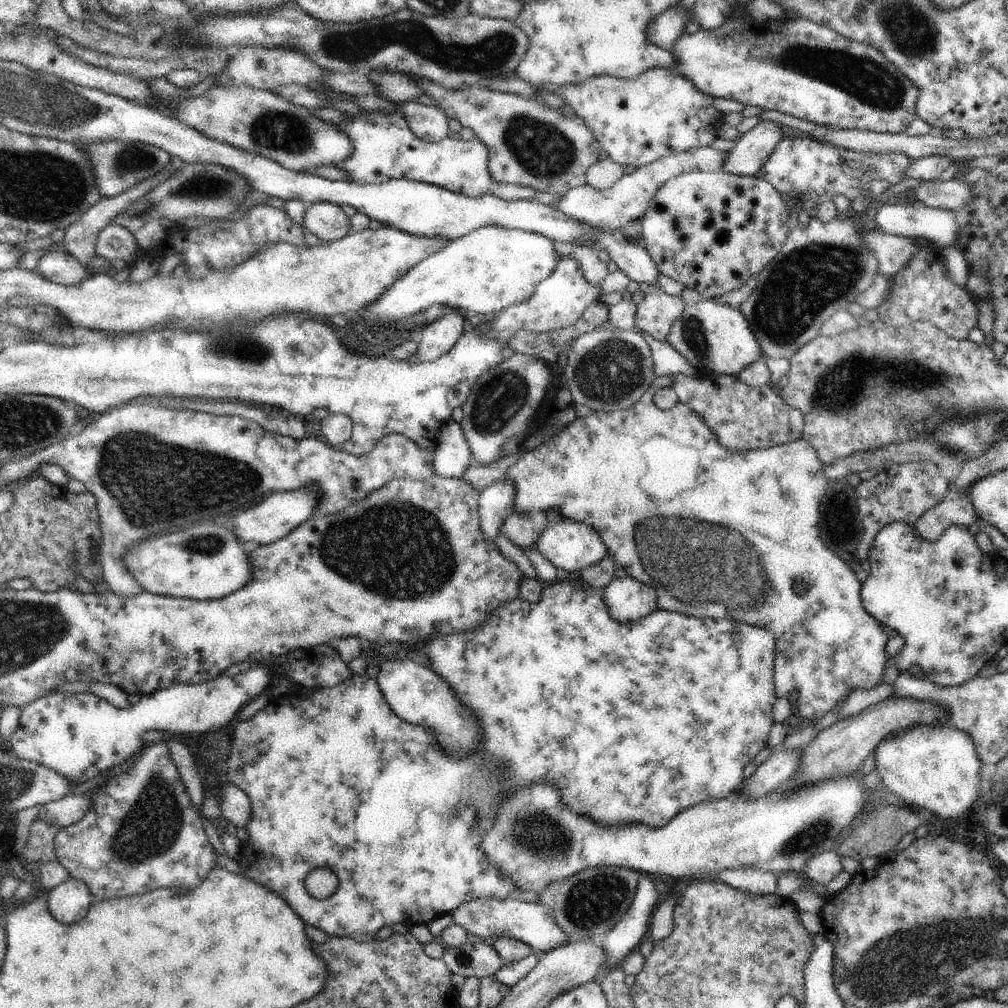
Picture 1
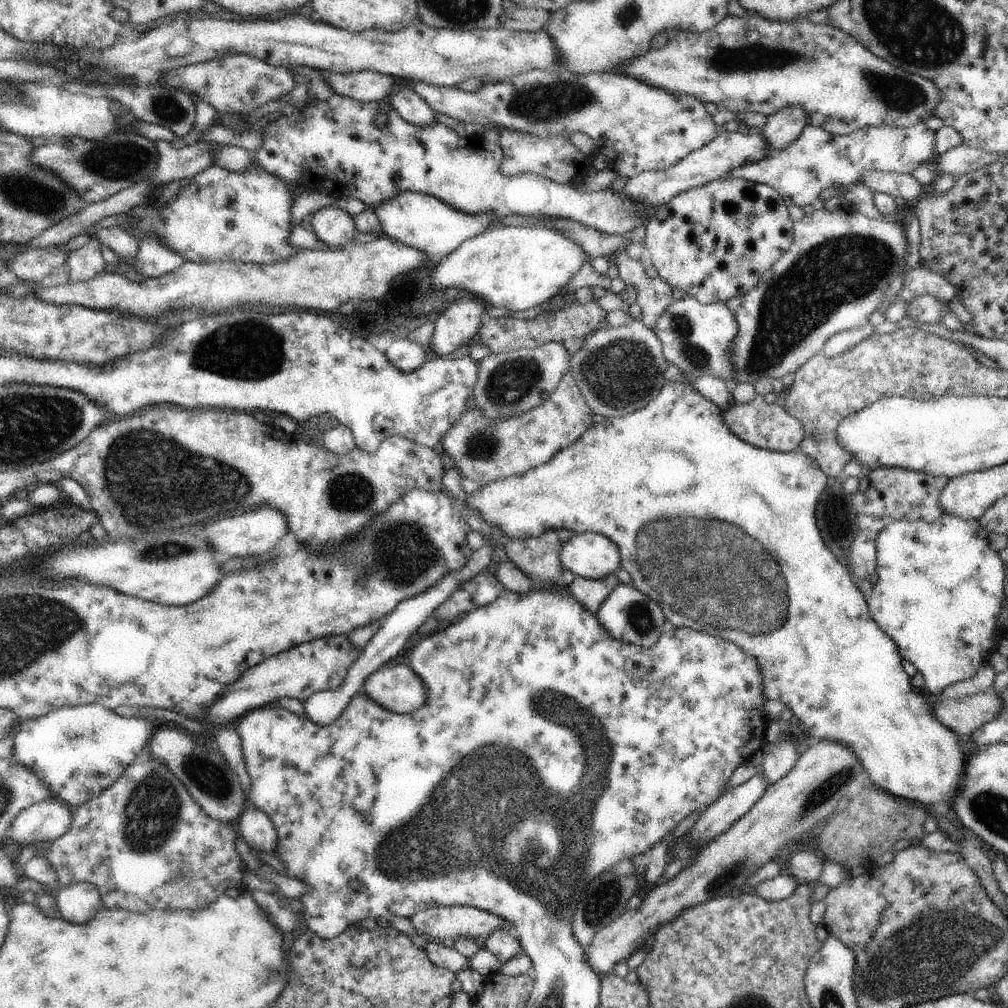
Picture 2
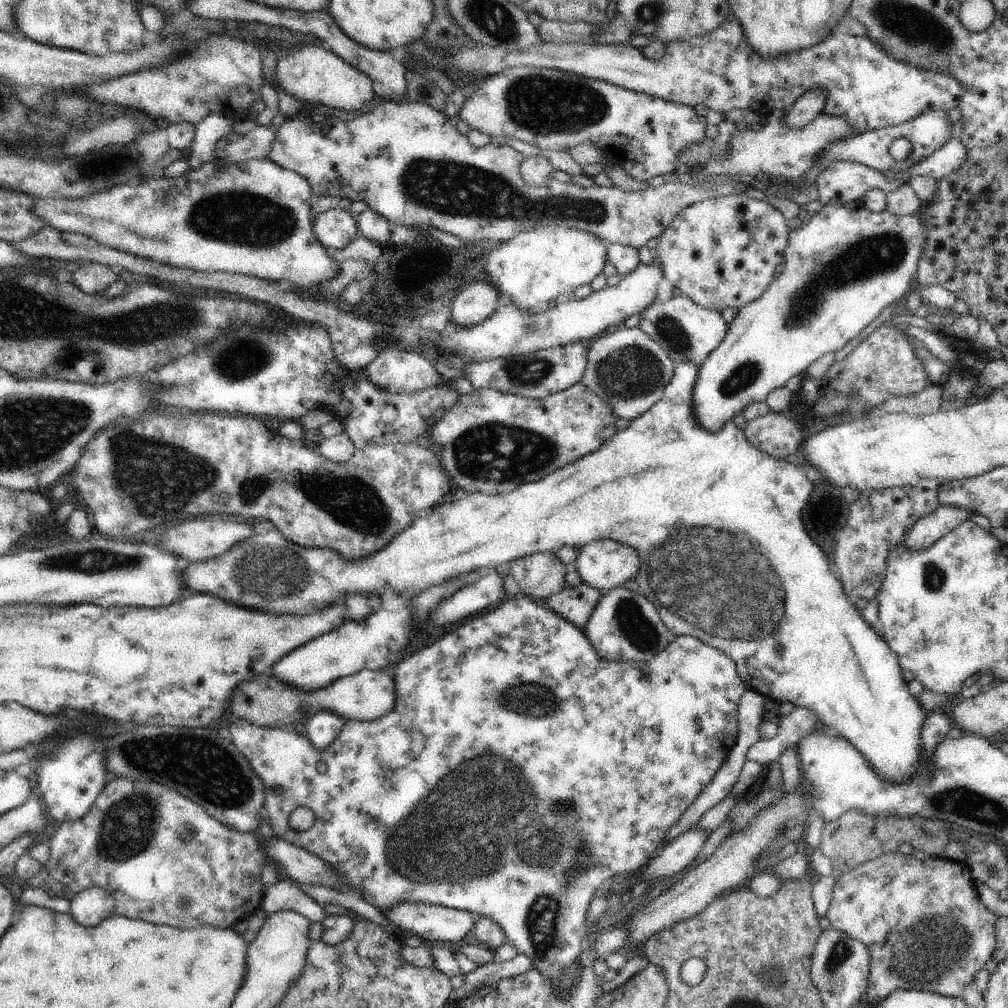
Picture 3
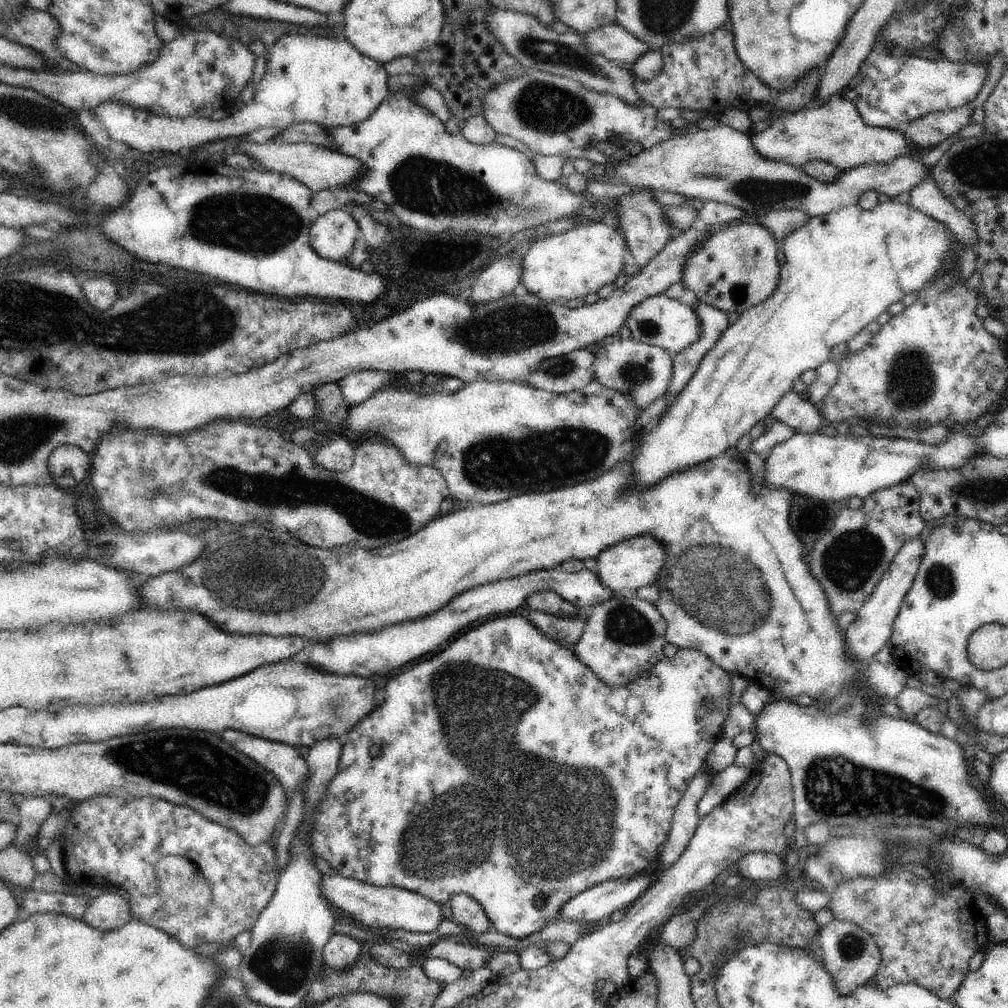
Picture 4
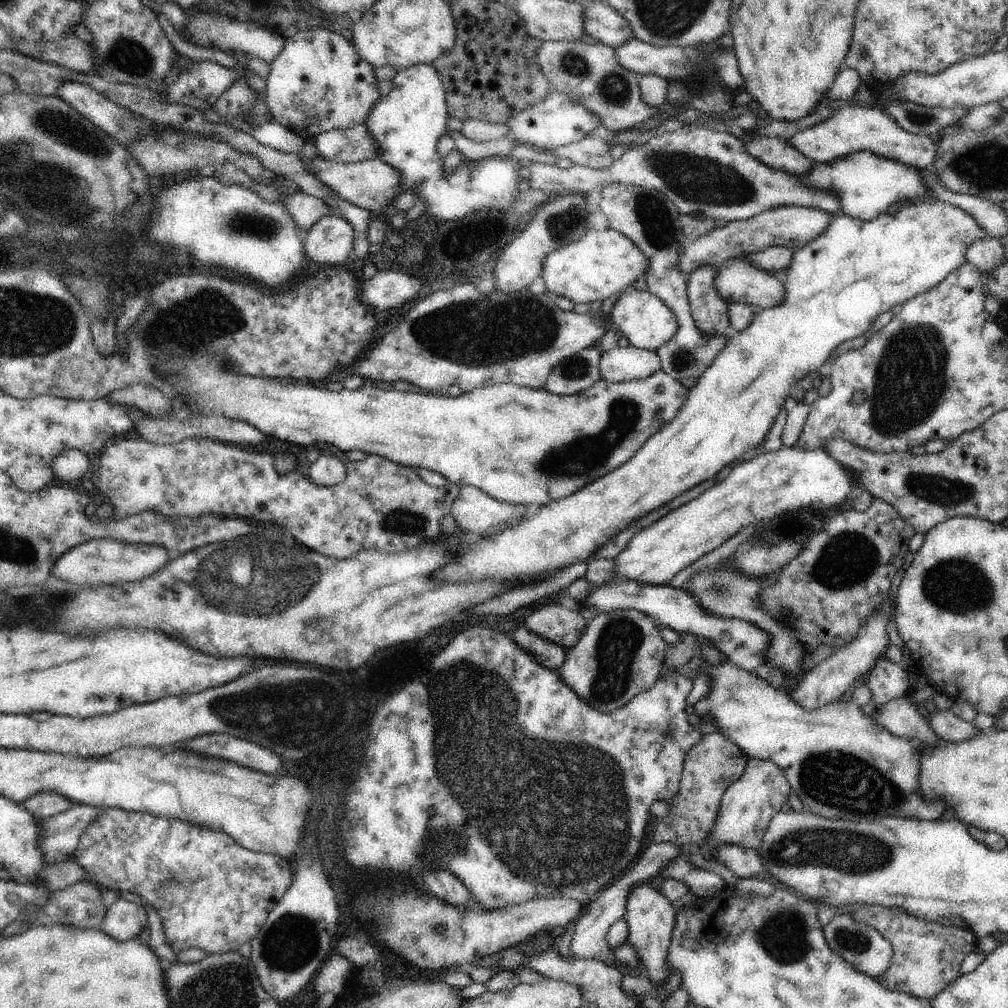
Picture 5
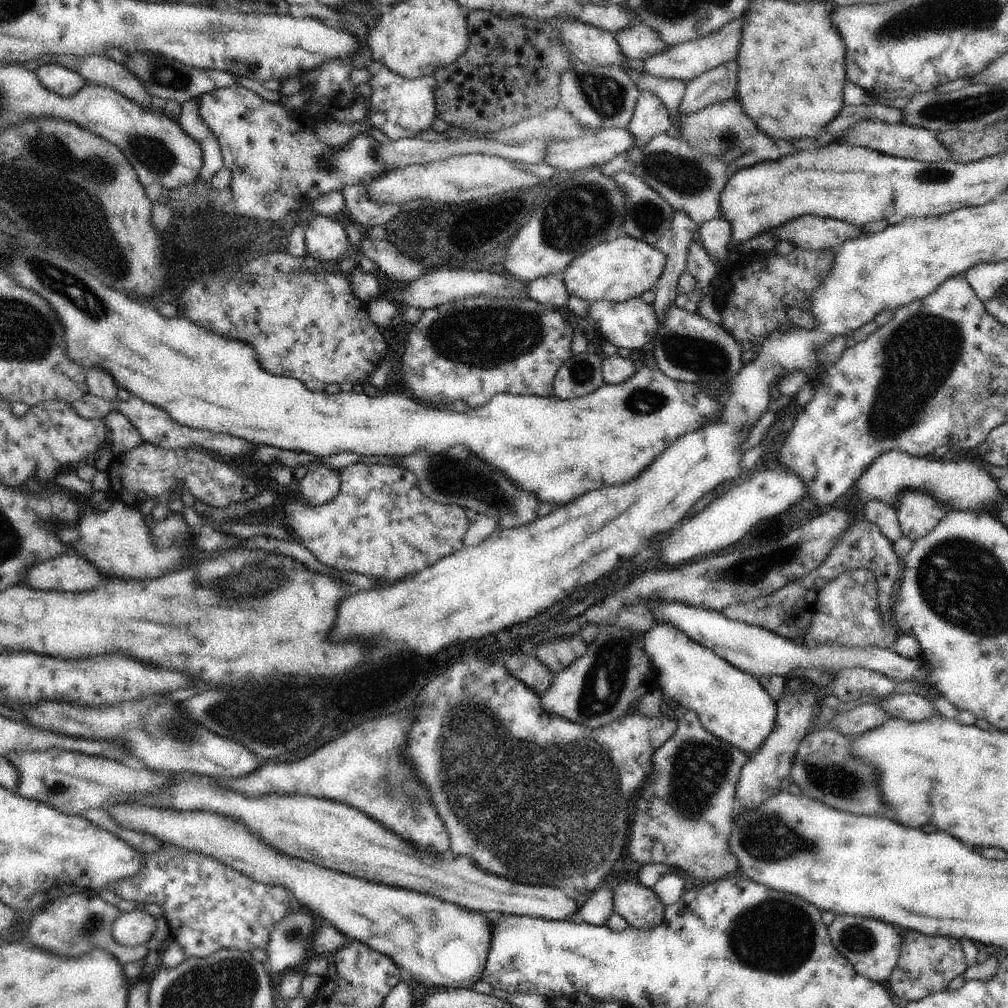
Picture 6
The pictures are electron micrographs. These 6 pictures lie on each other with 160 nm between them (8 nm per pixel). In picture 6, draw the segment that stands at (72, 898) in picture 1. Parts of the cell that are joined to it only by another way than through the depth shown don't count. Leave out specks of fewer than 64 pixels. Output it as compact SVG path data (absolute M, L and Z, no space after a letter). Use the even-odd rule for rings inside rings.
M145 910L127 911L115 920L113 937L118 944L125 947L146 945L154 936L157 923L160 921Z

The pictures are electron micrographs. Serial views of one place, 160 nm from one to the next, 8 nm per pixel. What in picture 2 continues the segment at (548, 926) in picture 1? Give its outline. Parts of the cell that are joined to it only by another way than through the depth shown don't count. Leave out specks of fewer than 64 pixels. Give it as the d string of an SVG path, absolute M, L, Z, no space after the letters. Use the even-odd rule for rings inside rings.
M450 905L447 907L432 907L415 912L410 918L410 922L415 926L418 934L431 940L442 941L445 938L457 939L462 936L470 939L487 936L494 930L500 928L508 929L508 922L502 917L496 916L491 912L471 907Z

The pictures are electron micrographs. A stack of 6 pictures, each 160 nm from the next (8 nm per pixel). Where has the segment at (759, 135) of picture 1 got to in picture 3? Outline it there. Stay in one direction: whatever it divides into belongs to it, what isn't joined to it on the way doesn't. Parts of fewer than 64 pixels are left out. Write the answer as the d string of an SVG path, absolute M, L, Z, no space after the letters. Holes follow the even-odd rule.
M824 87L813 88L793 104L783 123L793 129L803 129L823 112L829 92Z

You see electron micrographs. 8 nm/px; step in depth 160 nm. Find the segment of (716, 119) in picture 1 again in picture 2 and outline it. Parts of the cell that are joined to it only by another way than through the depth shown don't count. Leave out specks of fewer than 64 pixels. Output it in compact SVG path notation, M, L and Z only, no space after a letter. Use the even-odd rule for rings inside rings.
M535 69L484 85L476 92L433 86L373 71L344 74L320 71L320 76L334 90L334 95L350 96L357 102L387 101L398 86L408 86L435 112L450 116L457 123L482 124L486 129L498 124L536 136L565 134L571 138L576 132L584 132L596 142L608 166L627 179L645 171L668 170L717 136L713 114L706 111L702 100L691 95L672 94L621 73L576 76L570 72Z

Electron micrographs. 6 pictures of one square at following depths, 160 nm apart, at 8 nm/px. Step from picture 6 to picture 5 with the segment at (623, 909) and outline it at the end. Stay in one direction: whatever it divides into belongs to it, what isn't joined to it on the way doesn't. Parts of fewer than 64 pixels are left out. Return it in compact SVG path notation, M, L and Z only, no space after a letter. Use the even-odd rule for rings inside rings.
M650 885L635 886L628 895L626 912L623 918L629 927L627 940L640 955L647 971L648 978L654 981L660 989L660 984L671 973L666 968L666 954L671 943L672 931L675 925L674 906L661 893Z

